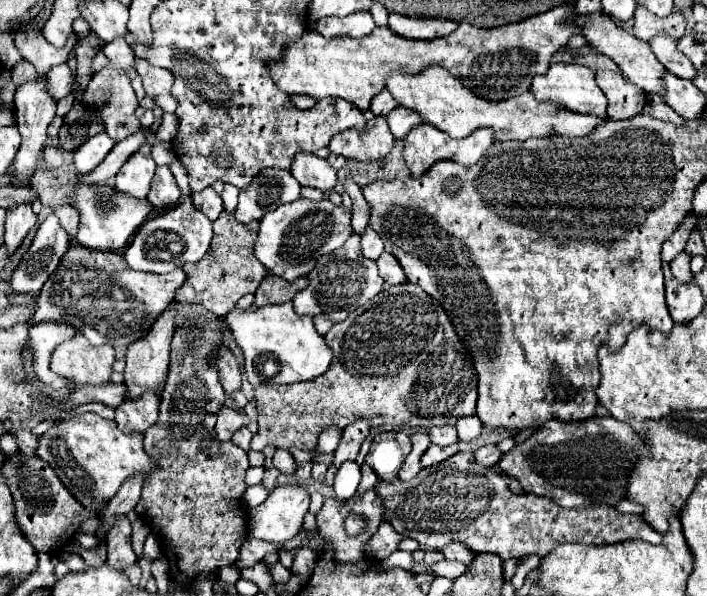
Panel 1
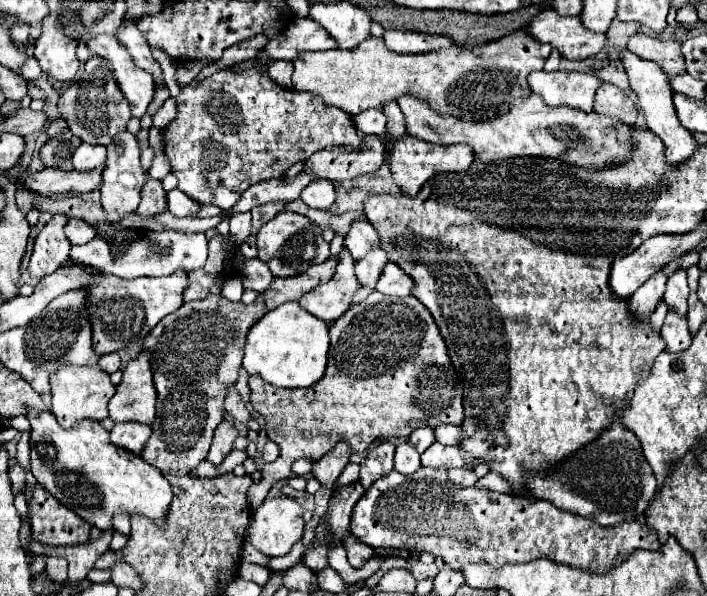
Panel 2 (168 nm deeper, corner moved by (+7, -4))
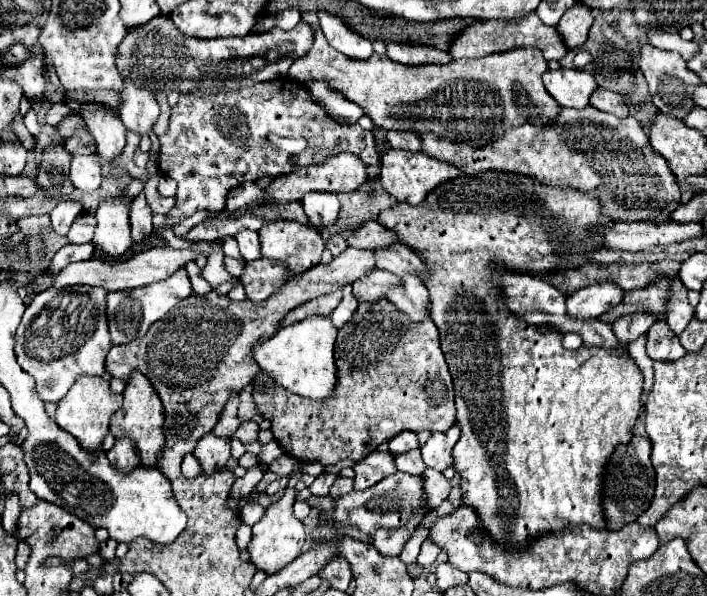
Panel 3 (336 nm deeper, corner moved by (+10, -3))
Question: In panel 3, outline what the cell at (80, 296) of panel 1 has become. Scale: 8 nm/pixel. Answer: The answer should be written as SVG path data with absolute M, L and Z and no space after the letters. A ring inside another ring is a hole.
M179 268L175 274L171 274L163 282L149 284L145 288L133 288L133 290L117 290L107 294L107 324L113 344L127 344L129 340L141 338L147 334L149 326L155 320L161 320L173 306L177 306L183 298L191 296L191 280L185 272L185 268Z

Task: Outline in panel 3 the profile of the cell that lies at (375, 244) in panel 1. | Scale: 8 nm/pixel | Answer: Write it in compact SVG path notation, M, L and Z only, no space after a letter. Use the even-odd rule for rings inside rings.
M375 268L353 282L353 294L359 302L373 302L373 300L379 300L381 296L385 296L385 292L391 284L399 284L399 278L393 276L391 272Z

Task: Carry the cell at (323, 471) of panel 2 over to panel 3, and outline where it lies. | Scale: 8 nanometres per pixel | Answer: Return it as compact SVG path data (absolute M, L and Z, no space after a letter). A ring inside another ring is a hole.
M323 472L319 478L315 478L315 482L309 486L311 494L315 496L327 496L329 494L329 488L333 486L333 482L337 480L337 474L333 472Z

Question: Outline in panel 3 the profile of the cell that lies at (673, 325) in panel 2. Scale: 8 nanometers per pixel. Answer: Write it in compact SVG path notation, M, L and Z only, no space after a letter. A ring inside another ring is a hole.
M655 322L647 332L647 356L651 360L663 360L671 362L677 358L683 358L687 350L679 344L679 336L673 334L673 330L663 322Z

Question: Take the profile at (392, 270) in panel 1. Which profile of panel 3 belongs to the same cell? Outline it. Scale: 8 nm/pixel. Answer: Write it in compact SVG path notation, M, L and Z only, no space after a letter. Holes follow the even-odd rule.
M407 274L401 278L401 284L389 288L387 298L405 314L411 316L413 322L421 322L423 318L427 318L427 298L429 292L425 288L425 284L413 276Z

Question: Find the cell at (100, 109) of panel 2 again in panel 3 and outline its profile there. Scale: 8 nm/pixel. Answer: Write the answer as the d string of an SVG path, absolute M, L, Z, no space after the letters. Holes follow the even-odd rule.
M83 126L83 128L77 128L71 138L65 140L65 148L67 148L73 156L77 156L77 154L93 154L97 146L95 146L95 140L93 140L89 128Z

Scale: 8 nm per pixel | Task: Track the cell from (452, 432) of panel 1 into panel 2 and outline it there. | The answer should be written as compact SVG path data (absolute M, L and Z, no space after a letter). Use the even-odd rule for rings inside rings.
M416 429L410 437L408 437L408 443L414 445L414 449L418 453L424 453L432 443L434 443L434 431L432 429Z

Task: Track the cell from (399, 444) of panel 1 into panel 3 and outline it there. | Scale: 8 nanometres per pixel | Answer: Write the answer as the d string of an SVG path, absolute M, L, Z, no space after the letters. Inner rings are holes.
M371 452L365 460L353 466L355 470L355 490L365 490L389 474L395 474L397 468L393 464L391 452Z

